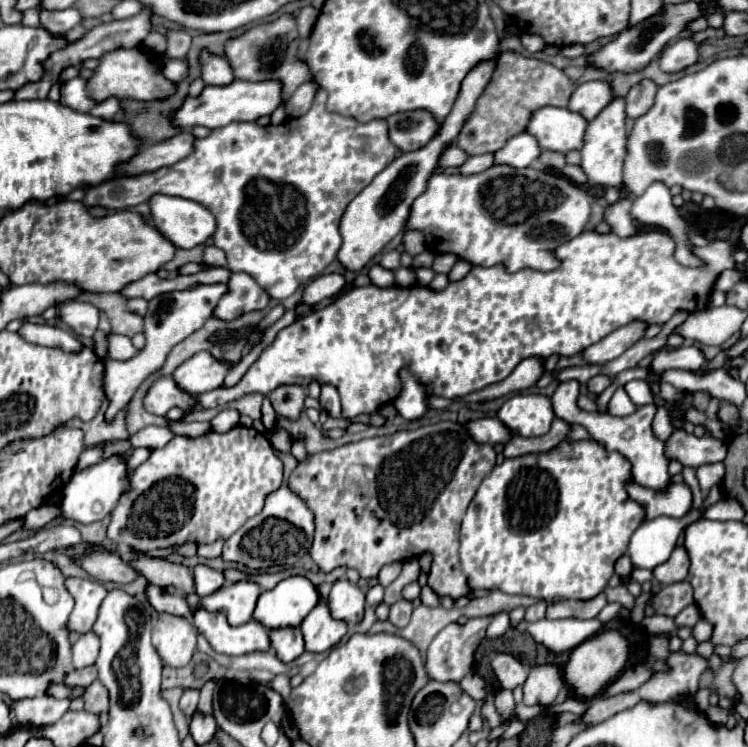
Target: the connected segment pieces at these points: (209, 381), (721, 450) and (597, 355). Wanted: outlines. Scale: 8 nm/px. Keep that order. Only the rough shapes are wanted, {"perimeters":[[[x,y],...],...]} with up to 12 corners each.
{"perimeters":[[[198,352],[172,378],[194,396],[220,388],[234,364]],[[674,430],[666,456],[684,466],[722,462],[724,440]],[[634,320],[588,346],[590,364],[606,364],[644,336],[648,324]]]}

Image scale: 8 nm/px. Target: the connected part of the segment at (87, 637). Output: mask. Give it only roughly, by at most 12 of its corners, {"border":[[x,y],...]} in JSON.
{"border":[[86,632],[72,646],[74,668],[96,662],[100,640]]}

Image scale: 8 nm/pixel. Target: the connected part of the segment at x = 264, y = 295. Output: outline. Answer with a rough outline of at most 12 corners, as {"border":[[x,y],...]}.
{"border":[[236,272],[212,316],[230,322],[266,308],[268,292]]}

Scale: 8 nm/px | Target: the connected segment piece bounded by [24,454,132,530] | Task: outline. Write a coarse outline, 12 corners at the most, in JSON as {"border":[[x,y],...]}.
{"border":[[128,456],[72,474],[60,502],[24,516],[26,530],[58,516],[102,520],[130,490]]}

